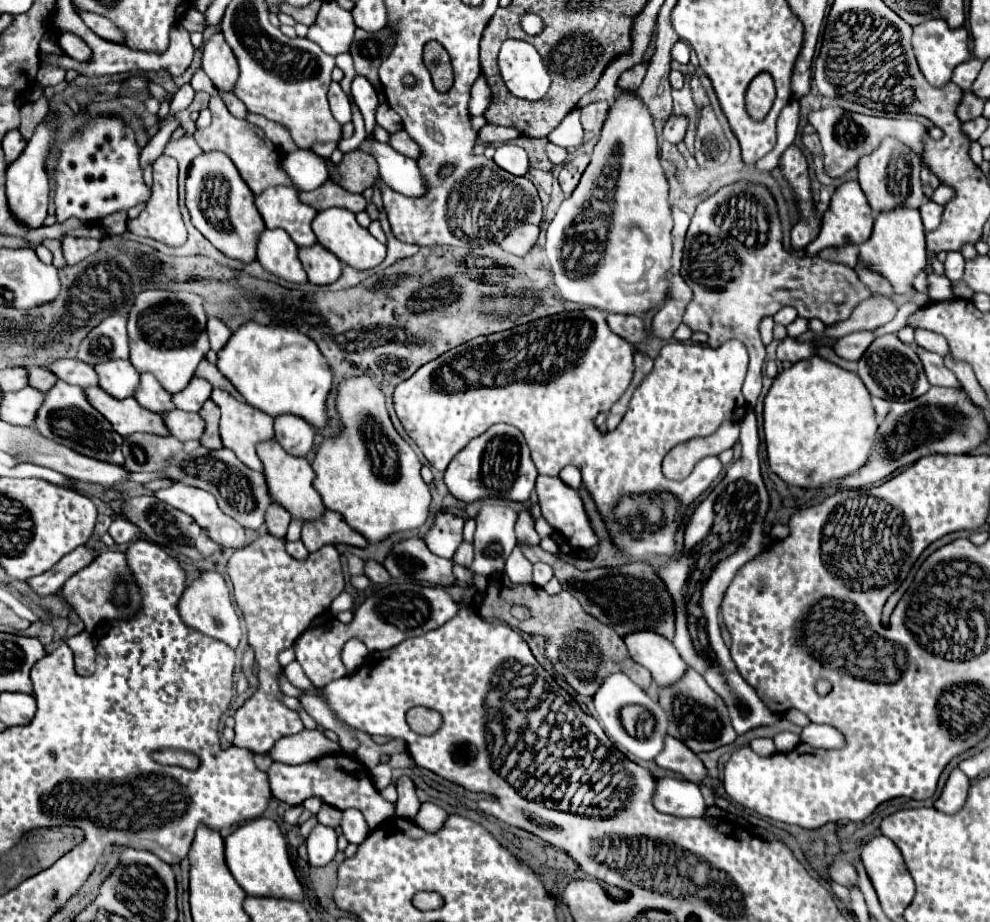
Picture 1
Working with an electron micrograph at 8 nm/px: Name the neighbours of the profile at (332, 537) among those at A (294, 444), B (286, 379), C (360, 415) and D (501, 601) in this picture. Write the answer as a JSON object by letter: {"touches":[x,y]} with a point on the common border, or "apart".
{"A":"apart","B":"apart","C":{"touches":[348,524]},"D":"apart"}

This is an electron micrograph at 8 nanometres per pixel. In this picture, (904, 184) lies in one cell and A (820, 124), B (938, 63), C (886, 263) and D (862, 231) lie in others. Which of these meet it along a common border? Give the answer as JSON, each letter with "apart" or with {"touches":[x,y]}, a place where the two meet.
{"A":{"touches":[896,140]},"B":"apart","C":{"touches":[896,209]},"D":{"touches":[866,197]}}

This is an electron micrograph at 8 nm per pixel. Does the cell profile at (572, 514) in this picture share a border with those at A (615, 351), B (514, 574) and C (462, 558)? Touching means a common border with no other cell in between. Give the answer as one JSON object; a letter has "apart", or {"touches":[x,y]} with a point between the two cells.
{"A":{"touches":[548,475]},"B":"apart","C":"apart"}

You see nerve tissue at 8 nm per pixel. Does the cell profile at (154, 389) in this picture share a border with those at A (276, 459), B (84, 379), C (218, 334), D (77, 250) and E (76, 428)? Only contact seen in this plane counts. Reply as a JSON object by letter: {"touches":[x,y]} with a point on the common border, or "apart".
{"A":"apart","B":"apart","C":"apart","D":"apart","E":"apart"}

